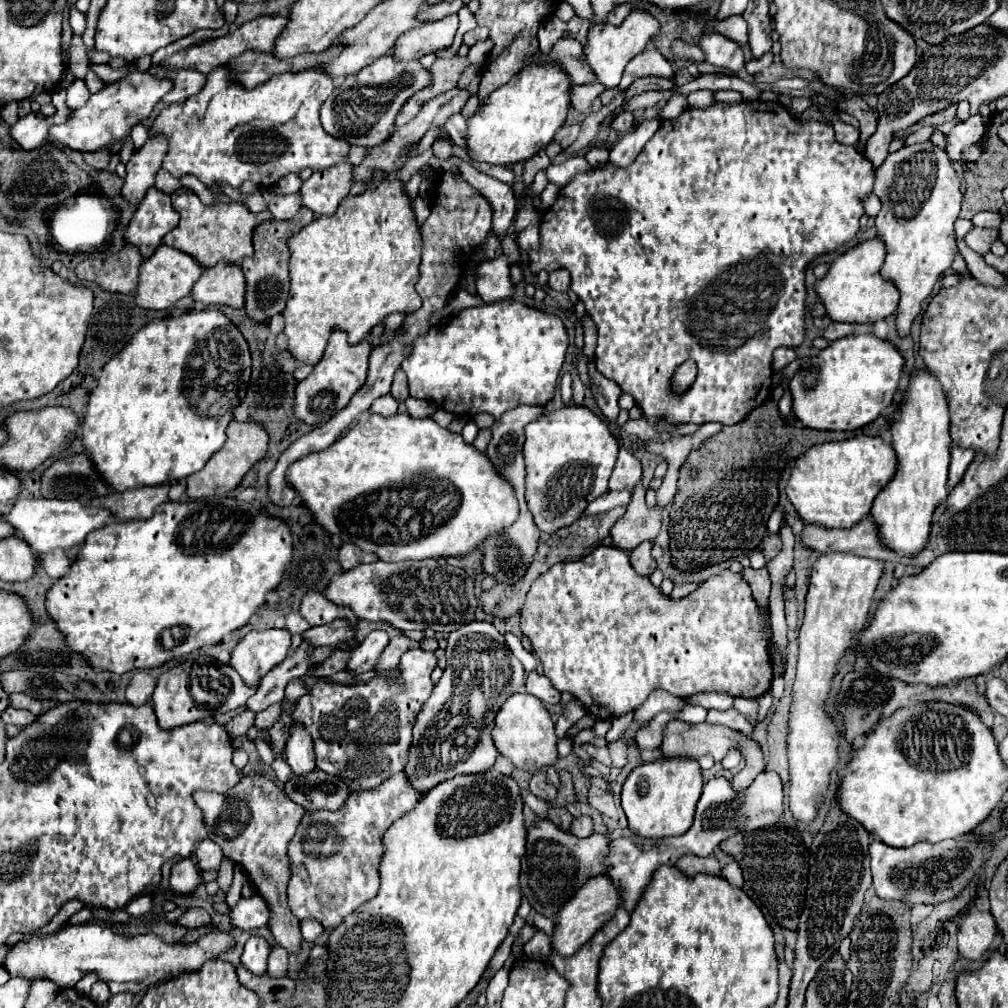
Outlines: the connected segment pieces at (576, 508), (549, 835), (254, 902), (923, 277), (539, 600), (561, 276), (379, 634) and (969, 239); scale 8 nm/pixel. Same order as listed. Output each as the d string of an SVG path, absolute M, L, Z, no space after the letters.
M565 406L561 410L547 412L539 420L527 424L525 444L523 444L523 456L525 456L525 466L527 466L525 500L527 500L529 510L533 512L537 528L545 534L551 534L563 526L573 524L591 500L607 492L607 482L615 468L617 454L619 454L617 436L613 436L607 424L593 410L585 406Z
M535 820L527 830L527 852L521 868L523 896L531 908L547 918L555 918L569 898L593 876L607 870L605 858L611 852L611 840L605 834L593 834L589 838L577 838L559 830L549 820Z
M253 894L251 898L241 898L235 908L231 908L231 920L235 928L253 930L269 924L269 906L261 894Z
M931 142L919 144L919 148L917 144L903 146L889 154L875 170L875 194L883 204L875 226L887 244L883 276L897 284L901 292L897 314L897 330L901 336L909 334L923 300L933 292L943 272L951 268L953 258L959 254L953 224L961 212L965 182L945 150Z
M599 546L591 554L587 554L585 558L555 564L545 574L537 576L537 580L531 584L531 588L527 592L527 598L525 598L525 604L521 610L521 632L529 636L533 650L535 650L535 656L541 658L543 674L551 680L551 684L561 694L569 692L585 708L589 708L587 714L591 714L599 720L611 720L611 718L619 718L619 716L625 716L629 712L635 712L649 698L649 694L653 690L667 690L669 694L673 694L681 700L687 700L691 696L705 694L705 692L721 692L721 694L727 694L733 698L759 698L759 696L767 694L771 690L771 682L773 682L773 666L771 666L771 656L769 656L769 630L771 630L769 610L761 608L755 602L749 584L739 574L733 574L731 570L723 570L721 574L705 580L689 596L673 600L671 596L663 594L661 588L653 586L649 576L641 576L635 572L635 568L629 562L627 550L613 548L613 546Z
M565 268L553 270L549 274L549 286L557 292L567 292L569 290L569 272Z
M373 630L355 650L355 656L351 656L351 664L347 666L347 670L353 670L357 674L373 670L387 644L389 644L389 634L385 630Z
M974 227L964 237L964 241L971 250L983 256L987 252L990 252L992 242L998 239L998 237L999 231L997 229Z

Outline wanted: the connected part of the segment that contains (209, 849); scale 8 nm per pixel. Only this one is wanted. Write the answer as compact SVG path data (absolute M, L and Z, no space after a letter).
M203 840L203 844L199 844L195 850L195 862L201 870L217 870L221 860L223 860L223 852L219 844L213 840Z

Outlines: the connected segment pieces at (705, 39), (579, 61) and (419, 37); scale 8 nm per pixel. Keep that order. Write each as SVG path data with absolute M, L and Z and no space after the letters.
M705 32L699 40L699 48L705 52L705 62L713 66L729 68L733 72L743 68L743 52L739 44L717 32Z
M571 36L559 38L549 54L539 54L539 58L529 60L529 62L545 62L545 60L561 62L563 68L567 70L567 74L571 76L573 84L593 84L593 82L597 82L595 72L591 72L591 68L583 62L585 60L583 44L575 38L571 38Z
M451 14L437 22L427 22L419 28L411 28L397 40L395 56L399 60L415 60L423 58L429 52L447 50L455 40L457 28L459 28L457 14Z

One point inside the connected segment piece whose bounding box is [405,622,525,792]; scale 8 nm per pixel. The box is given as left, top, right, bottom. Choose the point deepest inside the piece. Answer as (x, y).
(481, 673)

